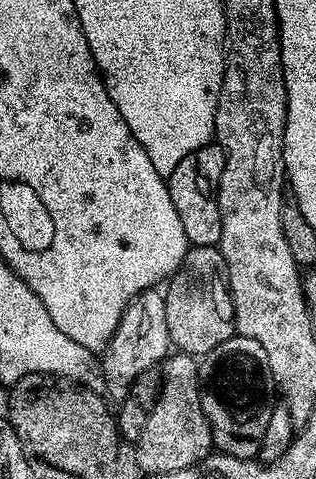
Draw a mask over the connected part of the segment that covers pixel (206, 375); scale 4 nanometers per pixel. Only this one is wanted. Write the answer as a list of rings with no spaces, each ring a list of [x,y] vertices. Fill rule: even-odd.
[[[239,335],[226,339],[214,351],[203,354],[199,374],[200,406],[212,432],[213,446],[226,455],[255,458],[274,408],[274,382],[262,343]]]

